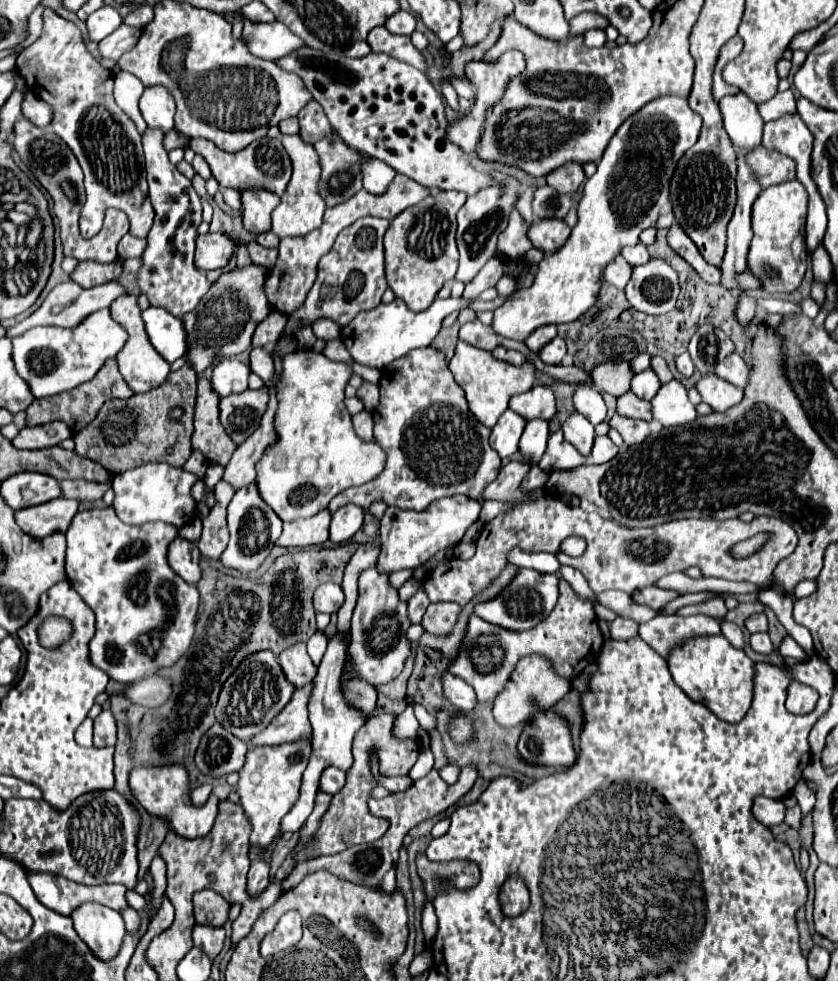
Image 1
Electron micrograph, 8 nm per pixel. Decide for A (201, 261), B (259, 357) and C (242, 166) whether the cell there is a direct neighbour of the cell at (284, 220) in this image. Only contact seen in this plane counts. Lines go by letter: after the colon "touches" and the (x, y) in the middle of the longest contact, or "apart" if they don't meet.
A: apart
B: apart
C: touches (291, 164)

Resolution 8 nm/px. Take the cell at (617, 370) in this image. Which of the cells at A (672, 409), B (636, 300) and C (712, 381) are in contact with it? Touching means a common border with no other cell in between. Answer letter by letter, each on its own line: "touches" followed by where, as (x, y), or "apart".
A: apart
B: apart
C: apart

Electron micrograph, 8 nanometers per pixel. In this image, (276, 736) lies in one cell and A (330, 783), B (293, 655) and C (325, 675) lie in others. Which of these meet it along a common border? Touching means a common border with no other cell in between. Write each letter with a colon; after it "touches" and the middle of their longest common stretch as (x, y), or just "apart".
A: apart
B: touches (304, 685)
C: touches (308, 710)

